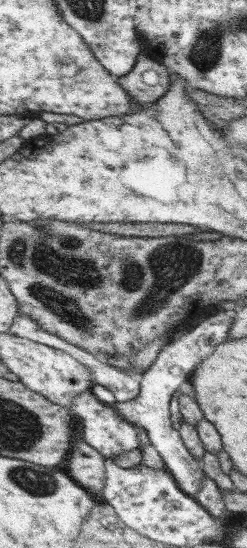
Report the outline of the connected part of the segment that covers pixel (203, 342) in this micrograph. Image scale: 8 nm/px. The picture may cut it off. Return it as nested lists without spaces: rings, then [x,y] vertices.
[[[219,310],[213,316],[201,320],[199,324],[195,324],[193,328],[185,330],[177,338],[171,338],[159,350],[157,360],[153,360],[153,364],[147,370],[143,370],[143,374],[139,374],[139,396],[131,402],[125,402],[125,404],[117,404],[117,402],[111,404],[111,408],[117,412],[117,416],[121,416],[125,422],[145,430],[147,438],[149,438],[149,444],[157,450],[157,454],[161,456],[161,460],[165,464],[163,470],[167,474],[171,474],[177,488],[183,490],[185,496],[193,496],[197,492],[197,488],[201,484],[203,470],[201,470],[199,462],[191,456],[191,452],[183,446],[183,442],[179,438],[179,432],[171,428],[167,402],[169,402],[171,394],[177,392],[179,386],[187,382],[187,378],[195,370],[195,364],[199,364],[199,358],[209,356],[211,350],[213,350],[213,344],[219,344],[225,338],[229,338],[229,328],[231,328],[231,312]]]

